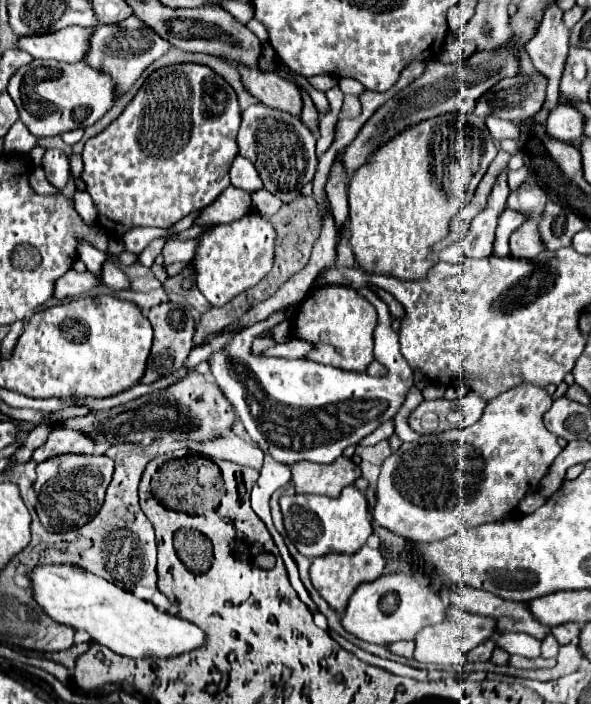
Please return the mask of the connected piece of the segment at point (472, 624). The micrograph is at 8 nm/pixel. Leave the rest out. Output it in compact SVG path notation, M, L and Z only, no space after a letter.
M450 605L448 613L446 613L446 621L432 625L432 627L424 627L424 631L420 631L416 635L414 659L420 663L436 663L442 667L460 667L466 663L466 655L474 647L492 639L494 629L496 629L496 619L484 617L484 615L474 615L460 605Z

